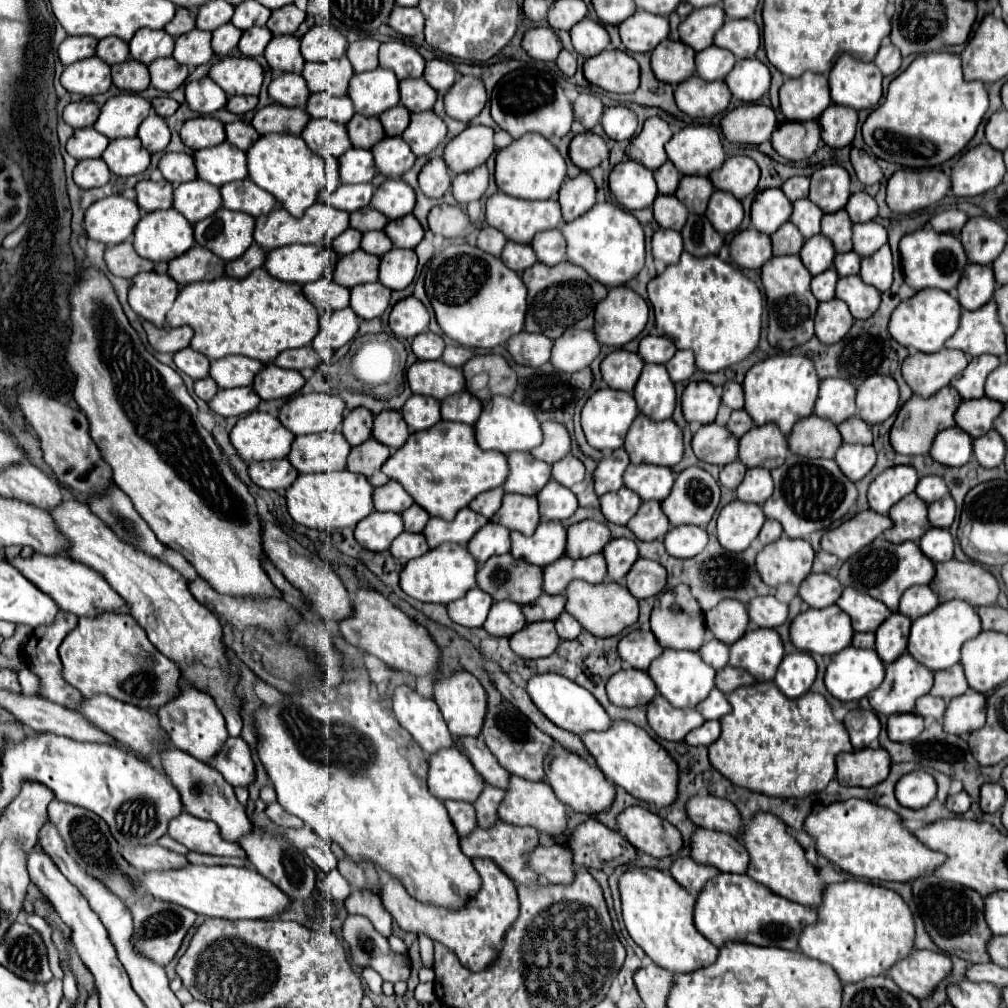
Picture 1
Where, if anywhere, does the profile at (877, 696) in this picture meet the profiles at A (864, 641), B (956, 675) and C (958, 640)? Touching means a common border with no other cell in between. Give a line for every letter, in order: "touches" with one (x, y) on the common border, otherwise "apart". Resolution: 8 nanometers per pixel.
A: apart
B: touches (933, 682)
C: touches (920, 663)

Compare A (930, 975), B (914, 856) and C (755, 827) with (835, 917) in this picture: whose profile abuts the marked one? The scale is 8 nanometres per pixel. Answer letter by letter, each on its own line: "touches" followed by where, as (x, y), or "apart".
A: touches (899, 961)
B: touches (867, 880)
C: touches (822, 897)

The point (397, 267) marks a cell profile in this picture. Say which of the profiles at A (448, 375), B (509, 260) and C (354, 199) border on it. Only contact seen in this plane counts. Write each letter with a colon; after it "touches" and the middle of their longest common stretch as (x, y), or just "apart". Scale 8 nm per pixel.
A: apart
B: apart
C: apart

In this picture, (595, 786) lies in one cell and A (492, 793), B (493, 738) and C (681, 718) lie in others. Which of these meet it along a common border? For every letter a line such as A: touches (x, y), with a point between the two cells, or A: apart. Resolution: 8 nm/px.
A: apart
B: touches (545, 762)
C: apart

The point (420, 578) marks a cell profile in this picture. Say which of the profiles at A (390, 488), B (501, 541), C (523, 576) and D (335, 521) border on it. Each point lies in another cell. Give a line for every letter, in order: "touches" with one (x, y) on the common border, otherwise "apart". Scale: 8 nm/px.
A: apart
B: touches (471, 555)
C: touches (475, 576)
D: apart

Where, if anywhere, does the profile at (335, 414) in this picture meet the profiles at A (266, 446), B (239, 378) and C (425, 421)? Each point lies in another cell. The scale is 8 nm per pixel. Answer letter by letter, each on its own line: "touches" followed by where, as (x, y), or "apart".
A: touches (286, 427)
B: apart
C: apart

